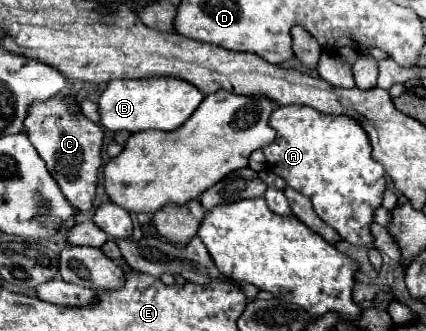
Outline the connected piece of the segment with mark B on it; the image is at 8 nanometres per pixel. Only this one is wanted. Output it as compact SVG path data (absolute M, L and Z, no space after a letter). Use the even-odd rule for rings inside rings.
M150 77L150 79L116 79L110 81L98 99L100 125L108 131L138 133L146 129L174 131L178 129L202 103L204 95L186 81L176 77Z

